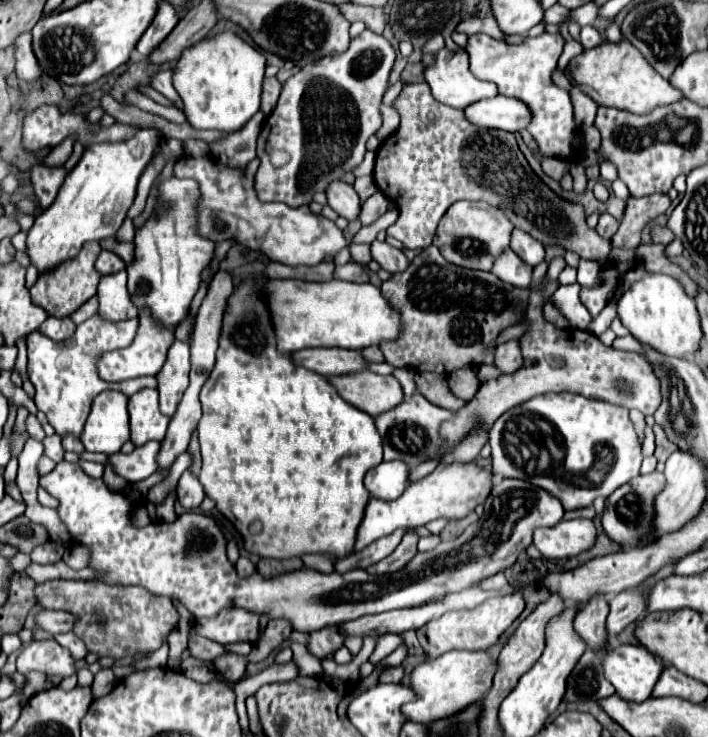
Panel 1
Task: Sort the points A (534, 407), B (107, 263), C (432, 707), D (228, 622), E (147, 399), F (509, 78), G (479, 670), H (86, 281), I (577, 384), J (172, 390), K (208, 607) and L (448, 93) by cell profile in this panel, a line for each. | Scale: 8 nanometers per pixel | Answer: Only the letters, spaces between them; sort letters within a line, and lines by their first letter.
A
B
C G
D
E
F
H
I
J
K
L

